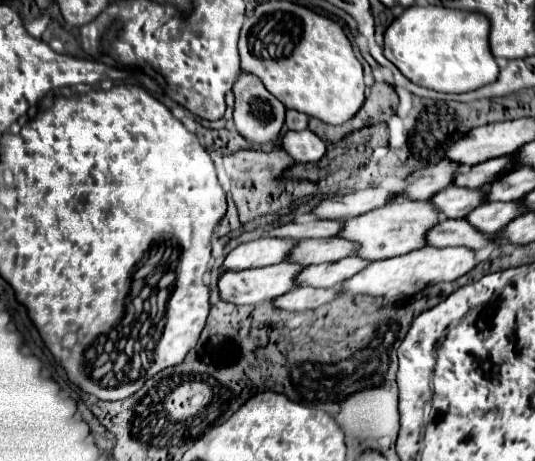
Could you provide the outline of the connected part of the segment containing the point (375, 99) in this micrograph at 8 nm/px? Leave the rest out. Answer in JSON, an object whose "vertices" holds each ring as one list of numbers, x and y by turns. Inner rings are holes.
{"vertices":[[374,83,372,89,370,89,370,93,368,93,368,97,366,97,366,101,364,101,364,105,362,105,362,109,360,109,362,111,362,119,366,119,366,123,374,125,376,113,390,115,386,109,394,111,390,107,390,85,386,85,386,83],[380,109,384,109,384,111,380,111]]}

